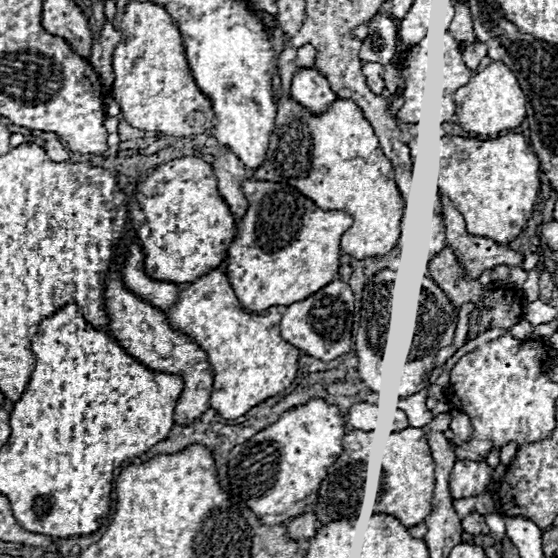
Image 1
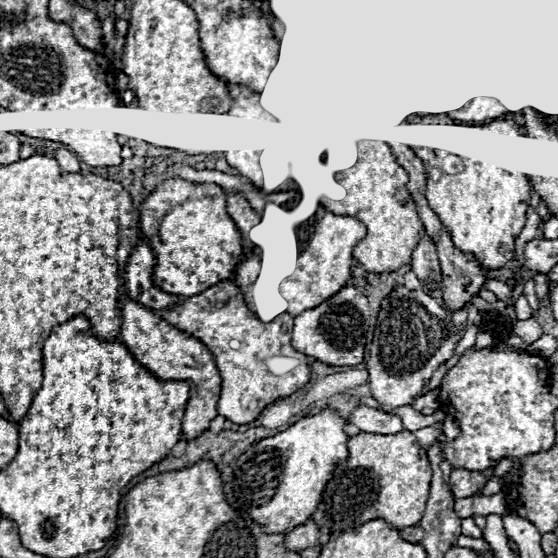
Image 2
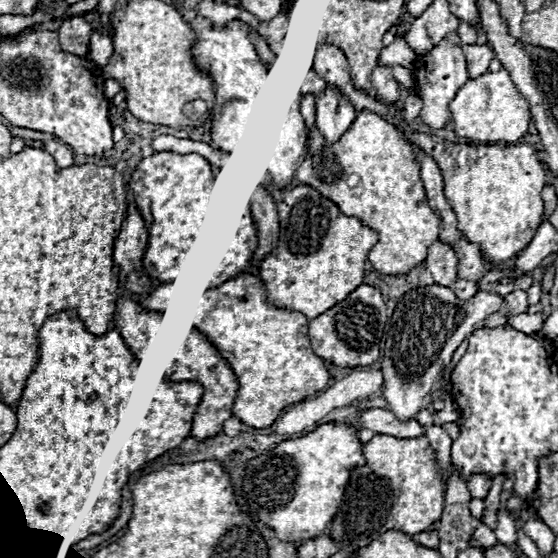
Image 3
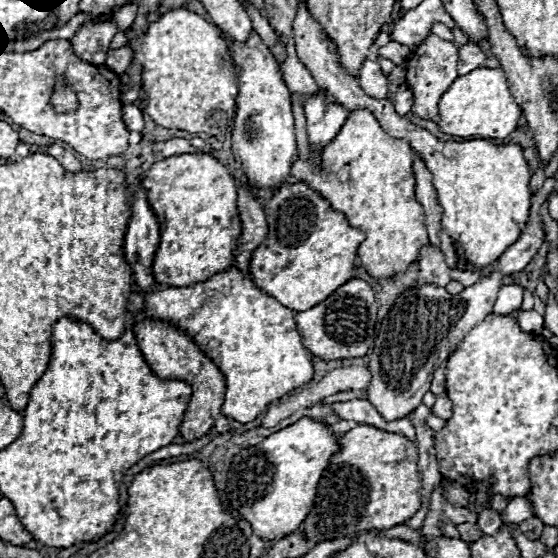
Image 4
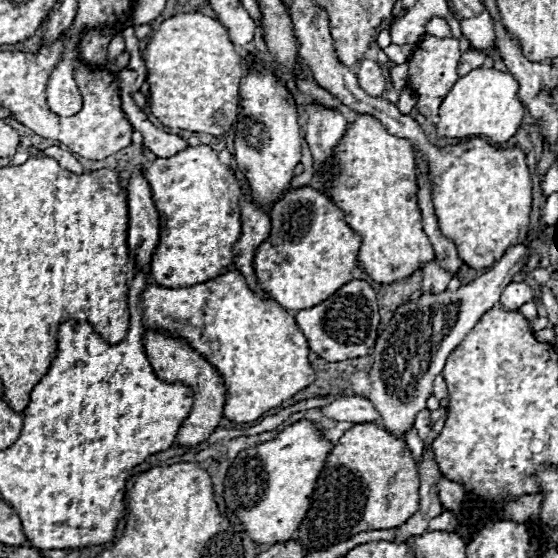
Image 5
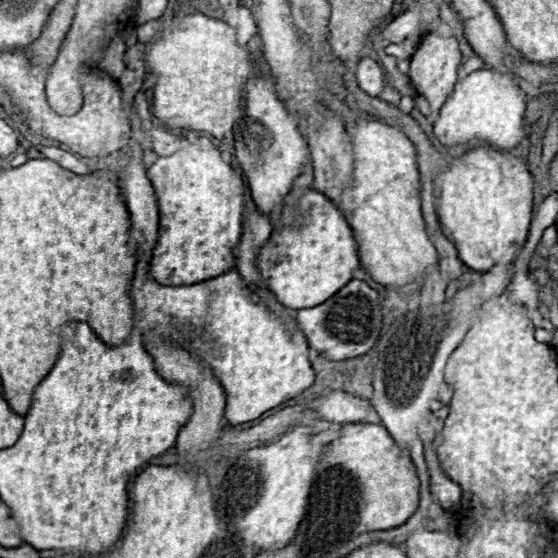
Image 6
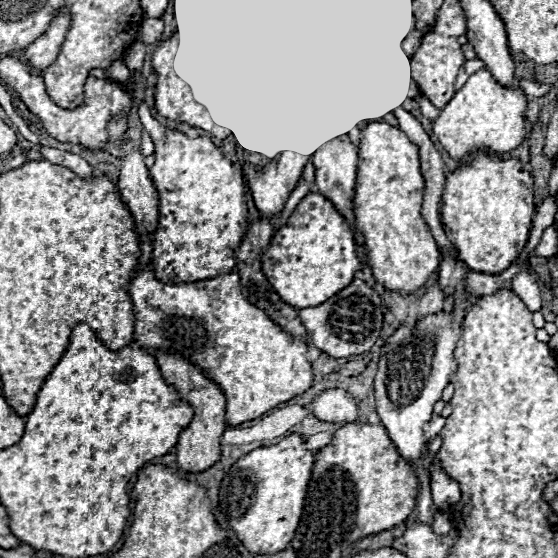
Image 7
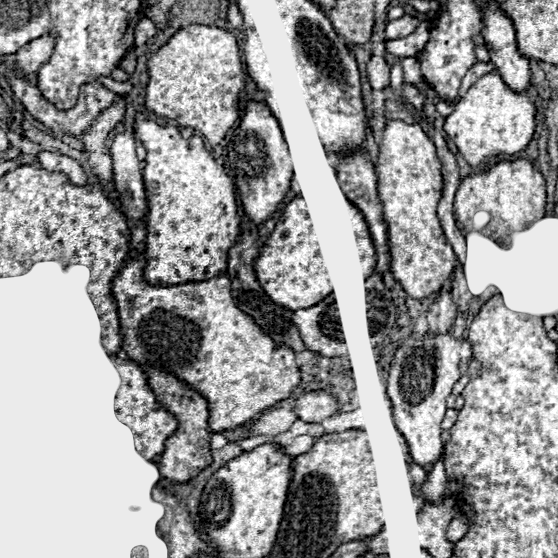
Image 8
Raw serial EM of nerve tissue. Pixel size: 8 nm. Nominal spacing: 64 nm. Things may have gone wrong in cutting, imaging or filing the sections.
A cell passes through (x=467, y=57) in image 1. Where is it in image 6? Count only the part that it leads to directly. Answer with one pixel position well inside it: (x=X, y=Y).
(x=469, y=65)

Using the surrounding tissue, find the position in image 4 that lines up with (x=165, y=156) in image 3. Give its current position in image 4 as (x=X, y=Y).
(x=180, y=162)

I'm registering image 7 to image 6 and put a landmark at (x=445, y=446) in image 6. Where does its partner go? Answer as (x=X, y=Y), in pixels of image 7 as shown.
(x=445, y=446)

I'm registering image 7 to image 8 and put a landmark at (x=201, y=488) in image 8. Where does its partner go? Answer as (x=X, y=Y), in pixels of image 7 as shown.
(x=219, y=483)

